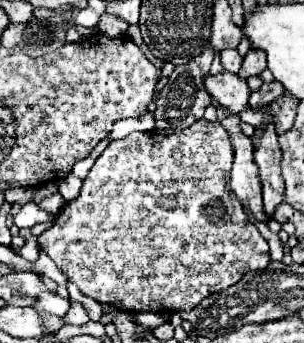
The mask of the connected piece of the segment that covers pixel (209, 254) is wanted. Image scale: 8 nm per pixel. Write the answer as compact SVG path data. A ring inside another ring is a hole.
M200 118L200 122L194 122L192 126L188 126L188 130L182 130L180 134L170 134L170 136L154 134L154 130L152 132L132 132L130 136L126 136L122 140L114 140L106 146L106 150L98 156L92 170L84 178L80 198L64 204L60 214L54 218L54 224L46 232L40 234L38 242L46 250L46 254L56 262L60 272L72 284L76 284L82 294L94 298L100 304L110 304L122 312L156 312L156 314L164 314L164 310L166 312L176 312L176 310L188 312L194 306L198 306L208 294L216 294L220 290L234 286L246 272L264 270L270 262L268 242L260 236L258 228L250 222L250 218L244 212L238 198L230 192L228 174L230 174L232 162L234 162L234 150L232 150L230 138L216 120L210 122L206 118Z

